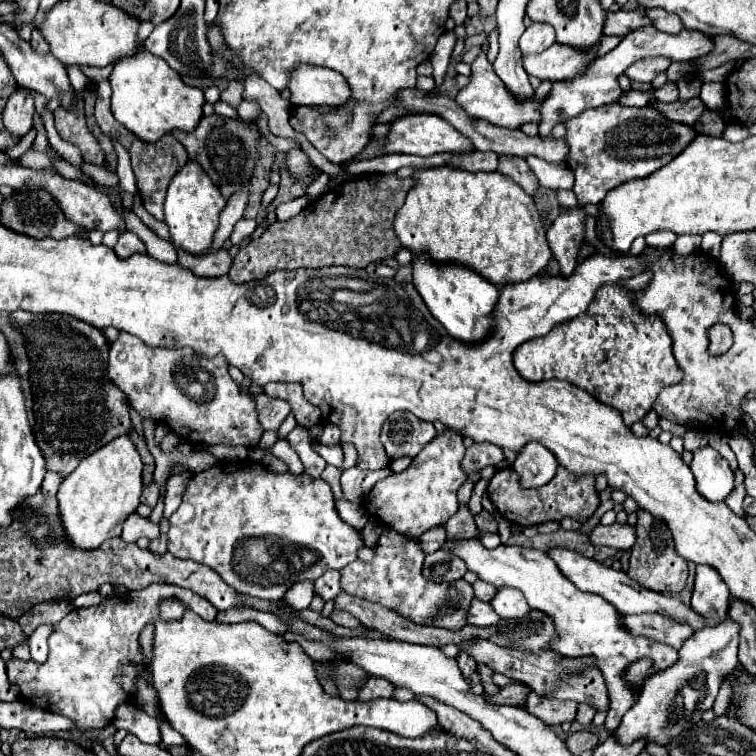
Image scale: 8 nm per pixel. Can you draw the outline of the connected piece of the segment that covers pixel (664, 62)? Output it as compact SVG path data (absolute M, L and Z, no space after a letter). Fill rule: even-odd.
M642 58L626 70L626 76L636 82L652 82L660 72L666 72L670 64L668 58Z

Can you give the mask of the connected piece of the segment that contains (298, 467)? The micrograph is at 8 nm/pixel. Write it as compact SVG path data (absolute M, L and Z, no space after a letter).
M278 440L278 442L274 444L272 452L274 452L274 456L278 456L278 458L288 466L288 470L290 470L292 474L302 474L302 472L304 472L300 456L296 454L296 450L294 450L286 440Z

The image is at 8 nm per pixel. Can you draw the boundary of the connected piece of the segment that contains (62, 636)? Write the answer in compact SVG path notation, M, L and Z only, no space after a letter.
M160 582L146 586L144 590L132 590L124 596L104 598L100 606L76 608L60 620L60 626L56 626L52 634L50 654L44 664L34 660L26 662L12 656L6 662L10 684L20 690L20 698L24 702L72 718L72 722L80 722L80 726L88 726L88 730L108 726L114 718L116 706L120 702L132 702L134 676L144 676L150 680L150 666L140 654L138 634L146 622L154 620L160 598L178 598L204 620L214 620L218 614L218 610L206 598L200 598L192 590Z

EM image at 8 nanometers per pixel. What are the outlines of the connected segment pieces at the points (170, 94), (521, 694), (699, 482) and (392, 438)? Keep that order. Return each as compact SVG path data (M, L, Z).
M142 50L134 58L118 60L108 82L112 88L114 118L144 142L156 142L174 128L192 130L202 116L204 92L184 84L176 70L148 50Z
M512 682L510 686L504 686L500 690L500 694L496 696L486 696L486 700L494 702L494 704L520 704L520 702L526 702L526 694L530 692L528 686L524 686L522 682Z
M704 446L694 450L690 470L696 478L696 488L708 500L724 500L734 488L734 472L726 458L722 458L714 448Z
M394 412L382 426L382 446L390 458L414 458L434 436L434 426L412 412Z

